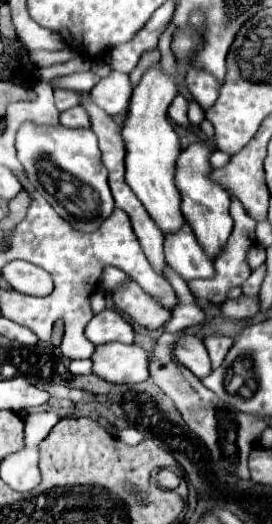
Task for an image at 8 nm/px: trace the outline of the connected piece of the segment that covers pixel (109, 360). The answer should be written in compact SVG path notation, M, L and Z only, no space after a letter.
M110 342L106 346L98 346L92 356L92 362L94 362L94 374L112 384L136 384L150 378L150 370L148 370L150 354L138 344L126 346L120 342Z

